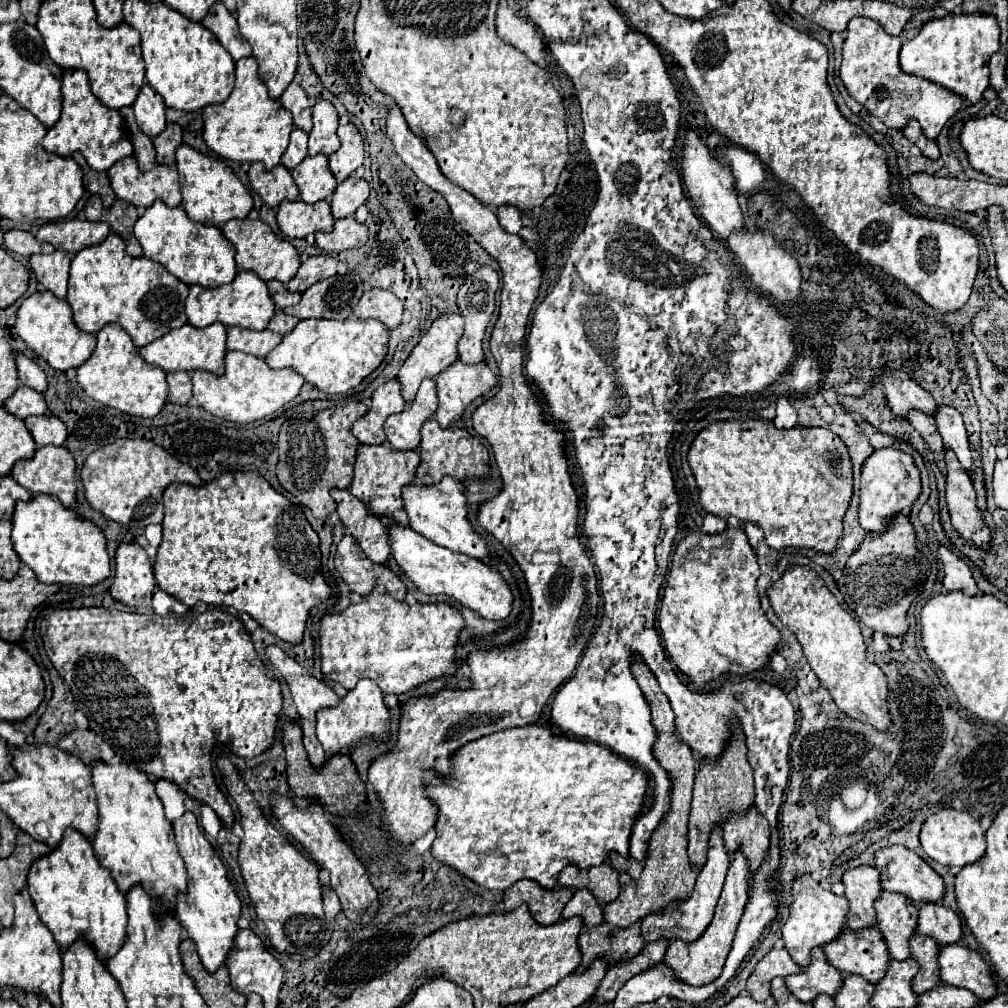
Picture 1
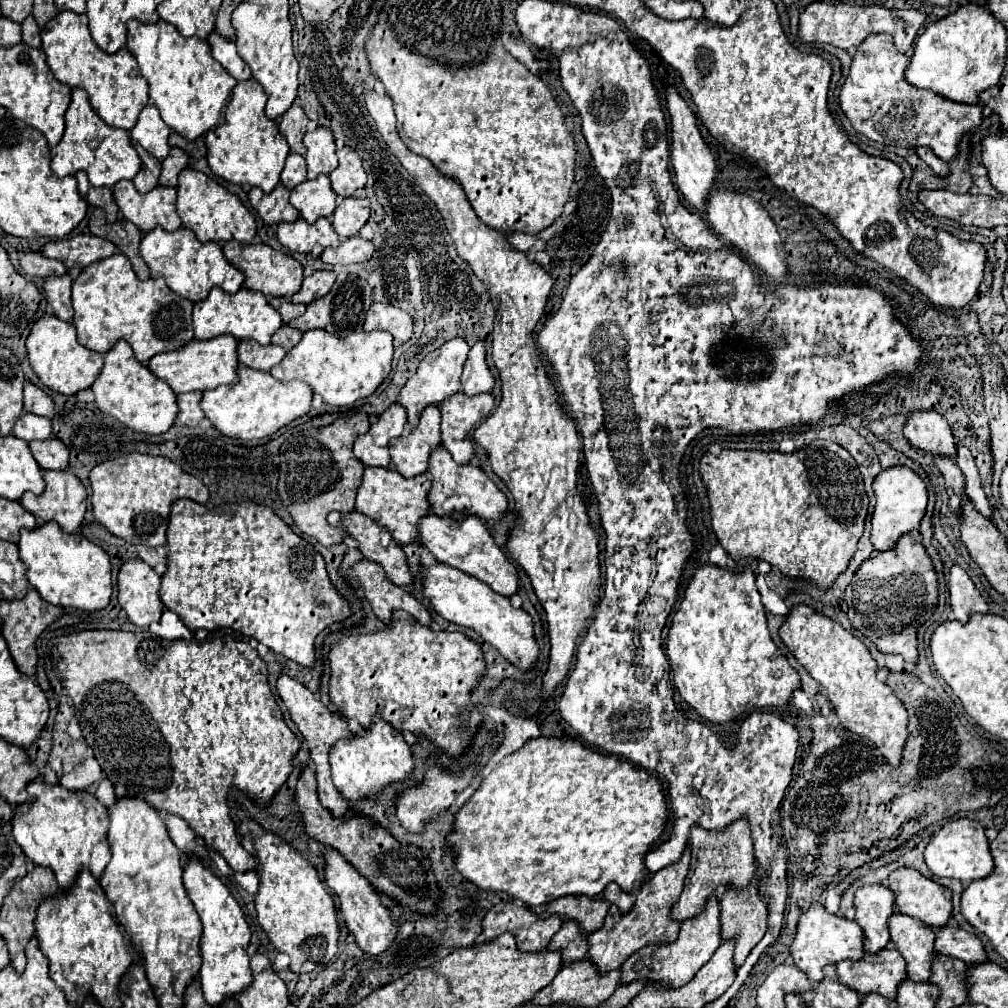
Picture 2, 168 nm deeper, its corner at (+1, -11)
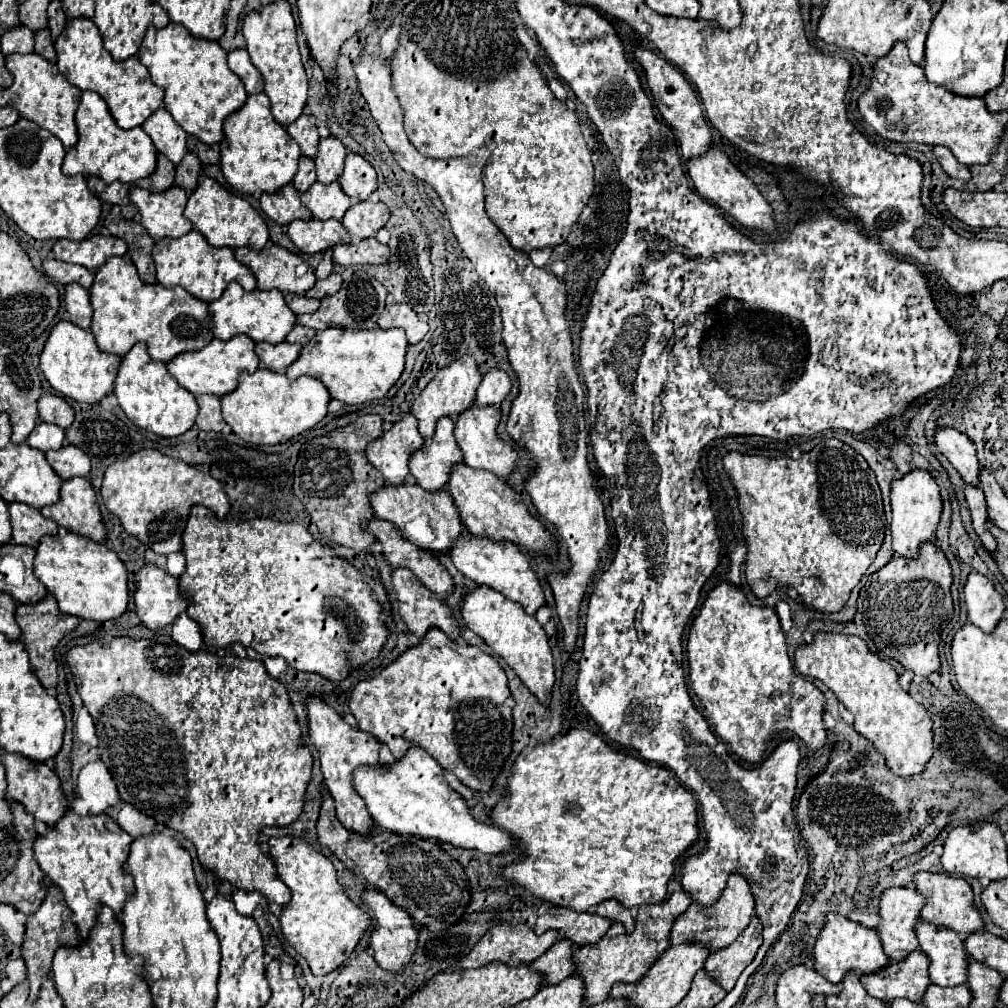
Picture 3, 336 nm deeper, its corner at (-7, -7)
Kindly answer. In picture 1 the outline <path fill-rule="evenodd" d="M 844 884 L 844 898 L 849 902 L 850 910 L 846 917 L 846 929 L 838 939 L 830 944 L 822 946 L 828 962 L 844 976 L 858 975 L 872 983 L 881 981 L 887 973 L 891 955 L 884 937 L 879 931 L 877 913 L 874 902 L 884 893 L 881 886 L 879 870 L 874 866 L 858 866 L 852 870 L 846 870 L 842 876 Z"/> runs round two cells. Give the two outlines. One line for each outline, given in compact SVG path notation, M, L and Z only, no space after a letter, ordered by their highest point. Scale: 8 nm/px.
M858 866L852 870L846 870L842 876L844 884L844 898L849 902L850 910L846 917L846 929L851 931L863 930L870 926L878 925L877 913L874 902L884 893L881 886L879 870L874 866Z
M878 925L858 931L844 929L838 939L832 940L830 944L822 946L822 948L828 962L830 962L836 970L839 970L842 975L863 976L865 980L872 983L883 979L887 973L889 961L892 959Z

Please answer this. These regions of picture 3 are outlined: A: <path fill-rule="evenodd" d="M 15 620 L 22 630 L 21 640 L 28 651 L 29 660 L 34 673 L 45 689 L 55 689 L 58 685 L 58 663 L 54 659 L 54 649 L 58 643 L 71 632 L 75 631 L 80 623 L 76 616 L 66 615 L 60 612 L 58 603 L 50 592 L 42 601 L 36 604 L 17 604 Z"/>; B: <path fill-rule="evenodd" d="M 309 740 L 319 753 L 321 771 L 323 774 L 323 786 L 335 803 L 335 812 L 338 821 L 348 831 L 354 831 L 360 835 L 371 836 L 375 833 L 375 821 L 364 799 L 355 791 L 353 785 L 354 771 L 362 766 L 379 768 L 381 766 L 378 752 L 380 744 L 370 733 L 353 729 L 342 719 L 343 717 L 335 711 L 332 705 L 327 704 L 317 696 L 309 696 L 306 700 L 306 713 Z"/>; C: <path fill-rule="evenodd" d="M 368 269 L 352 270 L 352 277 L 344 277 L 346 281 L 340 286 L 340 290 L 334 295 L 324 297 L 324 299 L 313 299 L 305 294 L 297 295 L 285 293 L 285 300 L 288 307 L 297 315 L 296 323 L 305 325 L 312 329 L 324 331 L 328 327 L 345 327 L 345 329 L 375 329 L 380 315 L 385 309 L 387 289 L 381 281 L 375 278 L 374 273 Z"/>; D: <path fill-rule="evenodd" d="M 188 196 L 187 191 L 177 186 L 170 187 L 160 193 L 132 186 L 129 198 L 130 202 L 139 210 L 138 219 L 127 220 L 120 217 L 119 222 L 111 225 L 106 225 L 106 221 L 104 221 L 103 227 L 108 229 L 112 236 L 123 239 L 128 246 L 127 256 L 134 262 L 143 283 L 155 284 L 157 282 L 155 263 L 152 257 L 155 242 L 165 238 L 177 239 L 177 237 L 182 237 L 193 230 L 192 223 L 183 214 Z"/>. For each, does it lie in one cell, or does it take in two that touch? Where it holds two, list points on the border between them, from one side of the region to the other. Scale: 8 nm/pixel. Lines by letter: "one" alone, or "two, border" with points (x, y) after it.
A: one
B: one
C: two, border (320, 300), (319, 306), (314, 312), (302, 313), (297, 316)
D: two, border (138, 219), (143, 228), (155, 241)

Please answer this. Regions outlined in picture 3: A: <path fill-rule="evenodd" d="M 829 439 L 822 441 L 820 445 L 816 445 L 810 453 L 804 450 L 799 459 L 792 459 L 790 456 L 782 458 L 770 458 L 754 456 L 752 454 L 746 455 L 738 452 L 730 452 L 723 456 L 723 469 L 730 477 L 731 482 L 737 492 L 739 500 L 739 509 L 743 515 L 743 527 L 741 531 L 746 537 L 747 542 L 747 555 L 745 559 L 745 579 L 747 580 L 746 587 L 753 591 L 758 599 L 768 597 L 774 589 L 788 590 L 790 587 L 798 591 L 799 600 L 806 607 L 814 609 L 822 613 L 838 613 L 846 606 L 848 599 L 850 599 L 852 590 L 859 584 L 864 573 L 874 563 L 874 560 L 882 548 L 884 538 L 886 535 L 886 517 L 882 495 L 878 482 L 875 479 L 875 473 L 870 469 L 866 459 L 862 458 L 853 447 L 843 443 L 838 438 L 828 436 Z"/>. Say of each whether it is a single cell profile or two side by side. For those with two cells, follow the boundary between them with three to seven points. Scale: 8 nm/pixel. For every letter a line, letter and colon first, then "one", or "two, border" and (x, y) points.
A: one

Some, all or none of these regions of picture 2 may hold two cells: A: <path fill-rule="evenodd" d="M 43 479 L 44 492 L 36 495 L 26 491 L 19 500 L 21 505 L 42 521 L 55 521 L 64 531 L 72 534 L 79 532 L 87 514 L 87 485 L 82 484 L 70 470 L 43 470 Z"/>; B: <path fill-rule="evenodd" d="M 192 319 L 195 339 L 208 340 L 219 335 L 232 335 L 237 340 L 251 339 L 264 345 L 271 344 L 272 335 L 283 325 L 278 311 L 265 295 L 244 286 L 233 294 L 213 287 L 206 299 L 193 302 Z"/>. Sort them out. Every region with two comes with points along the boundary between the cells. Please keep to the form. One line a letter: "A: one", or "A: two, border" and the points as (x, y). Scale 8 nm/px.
A: one
B: one

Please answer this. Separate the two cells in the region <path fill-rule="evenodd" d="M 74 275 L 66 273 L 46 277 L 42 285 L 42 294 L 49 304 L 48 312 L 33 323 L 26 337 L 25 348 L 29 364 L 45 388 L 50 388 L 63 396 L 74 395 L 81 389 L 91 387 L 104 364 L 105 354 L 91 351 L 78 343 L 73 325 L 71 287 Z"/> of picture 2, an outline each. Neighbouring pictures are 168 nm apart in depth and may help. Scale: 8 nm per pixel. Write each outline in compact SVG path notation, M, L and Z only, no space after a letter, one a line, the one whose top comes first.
M72 273L51 275L45 278L46 281L42 285L41 291L46 296L50 313L53 313L62 321L73 322L74 310L71 300L73 278Z
M50 312L33 323L25 343L29 364L41 383L63 396L91 387L104 364L105 354L91 351L78 343L73 322L62 321Z

